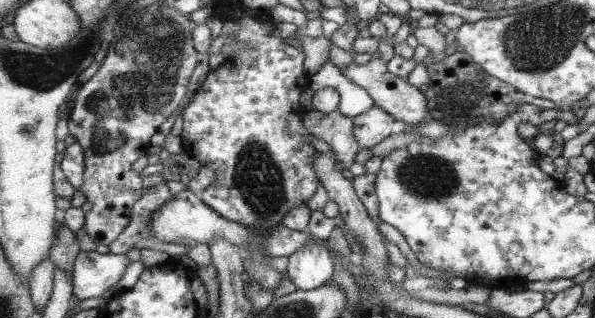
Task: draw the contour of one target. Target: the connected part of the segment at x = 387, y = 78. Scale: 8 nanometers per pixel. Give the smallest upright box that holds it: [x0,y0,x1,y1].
[341,57,432,131]

